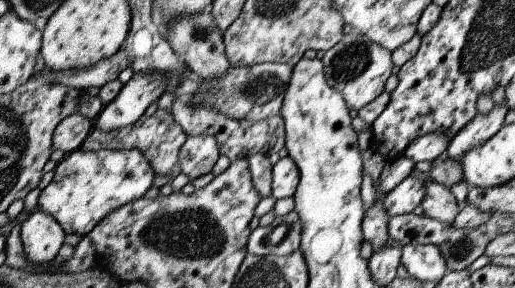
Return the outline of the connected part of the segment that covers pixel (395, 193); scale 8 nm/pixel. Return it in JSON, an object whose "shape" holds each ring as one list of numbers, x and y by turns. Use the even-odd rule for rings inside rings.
{"shape":[[412,173,381,199,386,213,391,218,414,211,420,205,424,194,423,182]]}

